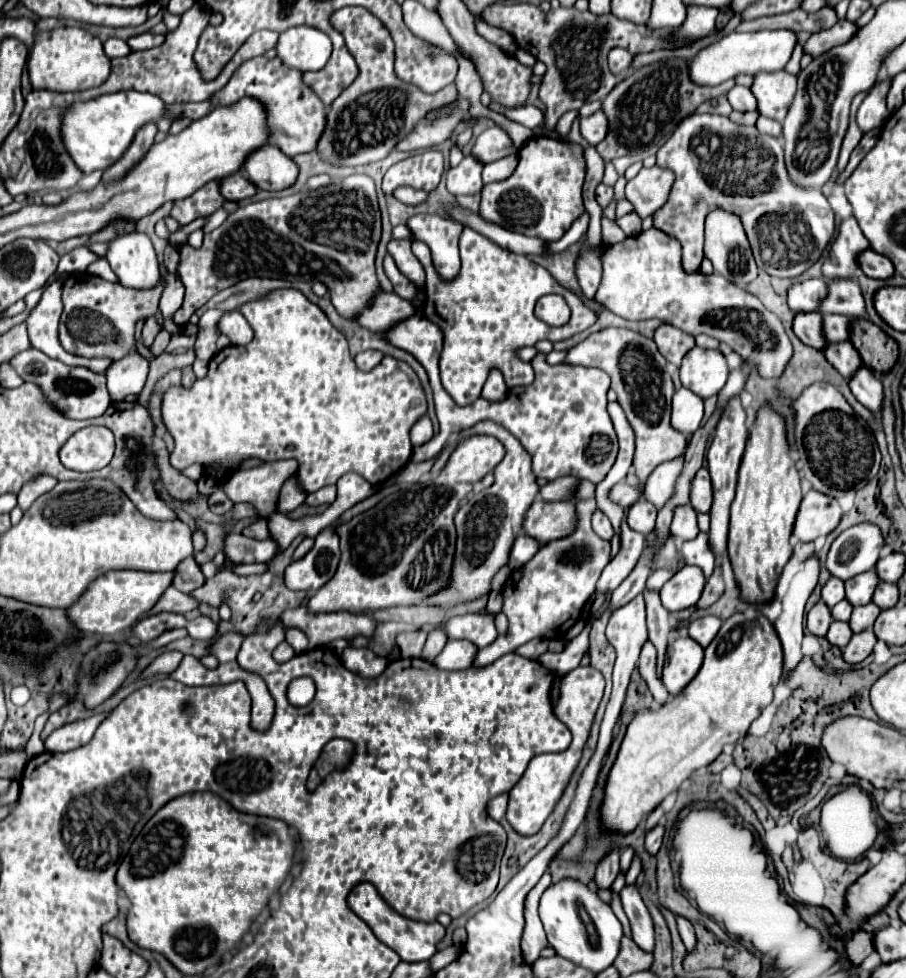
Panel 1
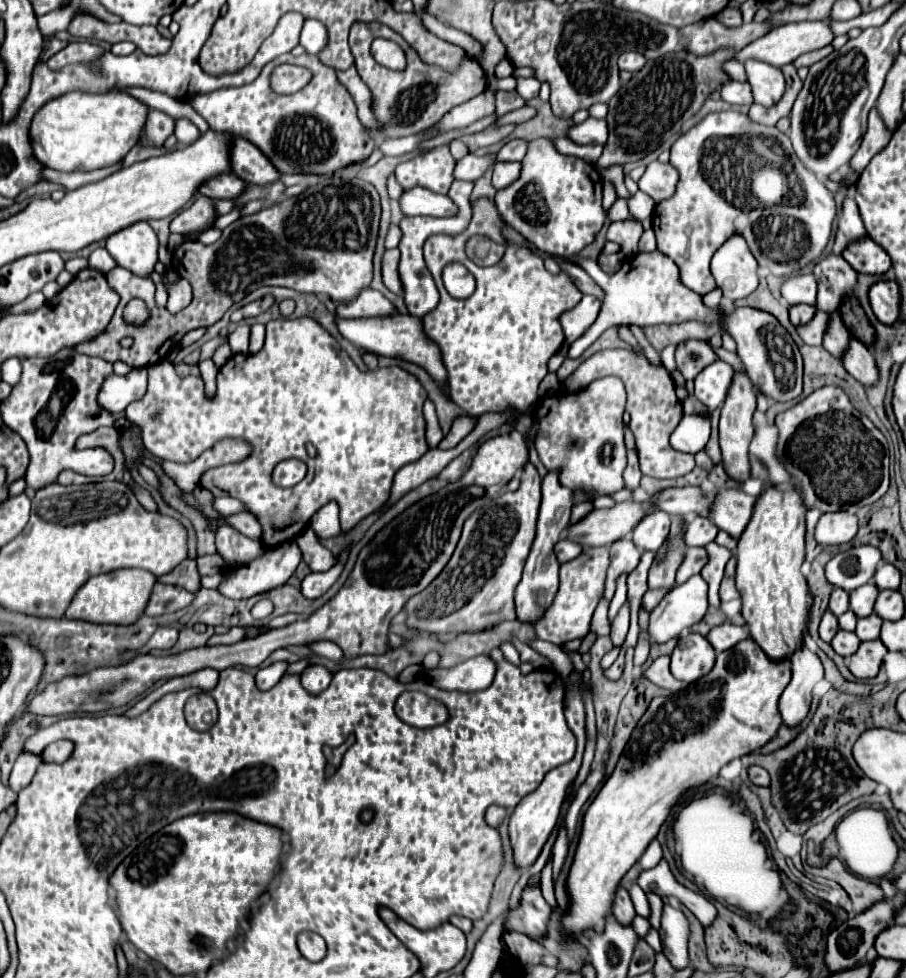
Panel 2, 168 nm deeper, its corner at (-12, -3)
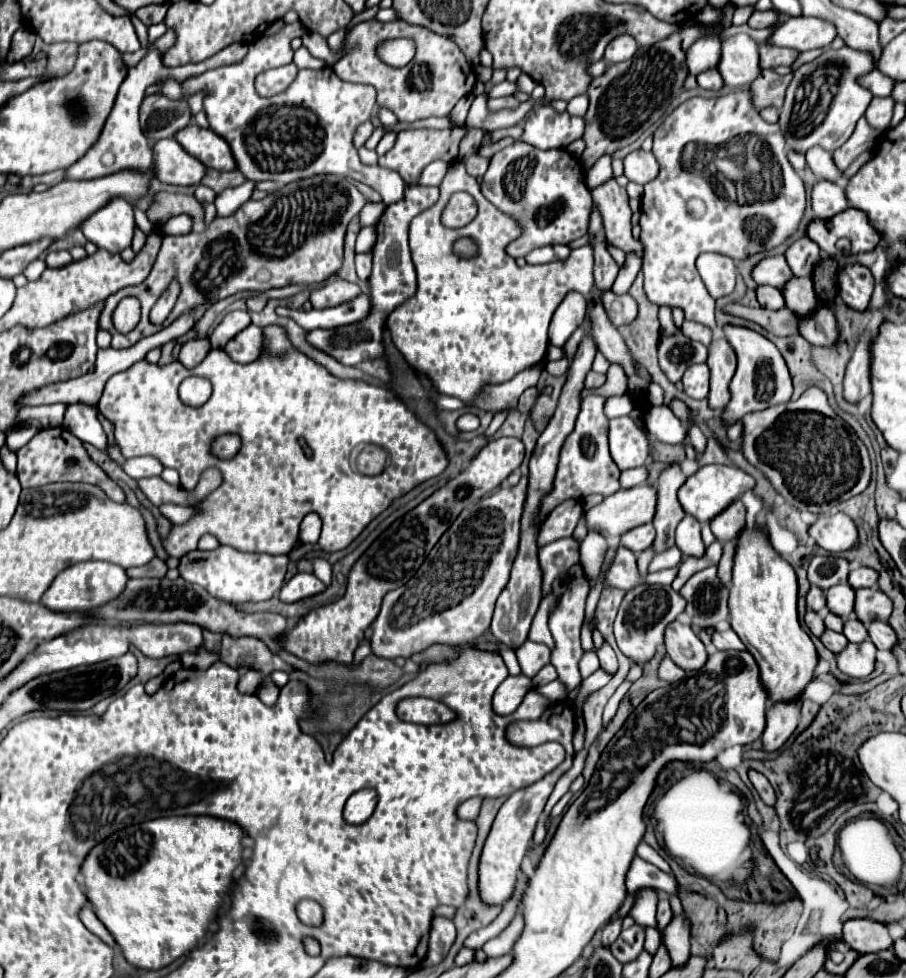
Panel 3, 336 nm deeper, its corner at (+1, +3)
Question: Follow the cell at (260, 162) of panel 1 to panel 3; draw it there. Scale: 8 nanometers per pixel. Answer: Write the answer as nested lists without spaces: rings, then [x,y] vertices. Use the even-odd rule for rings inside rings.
[[[190,124],[174,134],[178,144],[198,158],[206,168],[214,170],[234,170],[236,162],[230,154],[230,146],[216,136],[210,128],[200,128],[196,124]]]

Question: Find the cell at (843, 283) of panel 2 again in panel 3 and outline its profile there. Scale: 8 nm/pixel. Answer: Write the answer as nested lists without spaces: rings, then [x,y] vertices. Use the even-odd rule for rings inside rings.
[[[798,238],[788,246],[784,256],[794,276],[810,276],[814,262],[822,258],[822,250],[810,238]]]

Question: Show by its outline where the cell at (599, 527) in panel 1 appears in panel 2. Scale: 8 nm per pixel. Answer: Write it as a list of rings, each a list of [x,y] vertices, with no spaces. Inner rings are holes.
[[[621,538],[619,542],[613,542],[609,546],[611,552],[611,568],[607,572],[607,582],[605,582],[605,598],[611,600],[615,592],[615,580],[623,572],[631,572],[641,558],[641,552],[635,548],[635,544],[629,538]]]

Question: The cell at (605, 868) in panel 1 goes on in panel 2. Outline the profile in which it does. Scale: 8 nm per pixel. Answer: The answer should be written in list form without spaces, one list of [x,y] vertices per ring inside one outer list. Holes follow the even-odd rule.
[[[623,886],[615,892],[613,916],[615,916],[621,924],[631,924],[631,922],[633,922],[633,916],[635,916],[633,902],[631,902],[631,898],[629,898],[629,894],[627,894],[627,890],[625,890]]]

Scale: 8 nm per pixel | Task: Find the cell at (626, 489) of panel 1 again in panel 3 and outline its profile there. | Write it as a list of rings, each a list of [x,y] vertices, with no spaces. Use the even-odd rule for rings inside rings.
[[[712,464],[712,466],[702,466],[694,476],[690,476],[686,484],[680,488],[678,496],[686,514],[698,518],[700,522],[710,522],[714,516],[724,512],[734,500],[738,500],[744,492],[752,490],[754,486],[756,486],[756,480],[744,470],[734,468],[734,466]]]

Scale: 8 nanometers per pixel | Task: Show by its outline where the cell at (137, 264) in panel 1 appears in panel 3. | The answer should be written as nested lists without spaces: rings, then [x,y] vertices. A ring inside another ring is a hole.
[[[114,198],[80,224],[84,236],[98,248],[122,252],[134,238],[134,210],[126,198]]]

